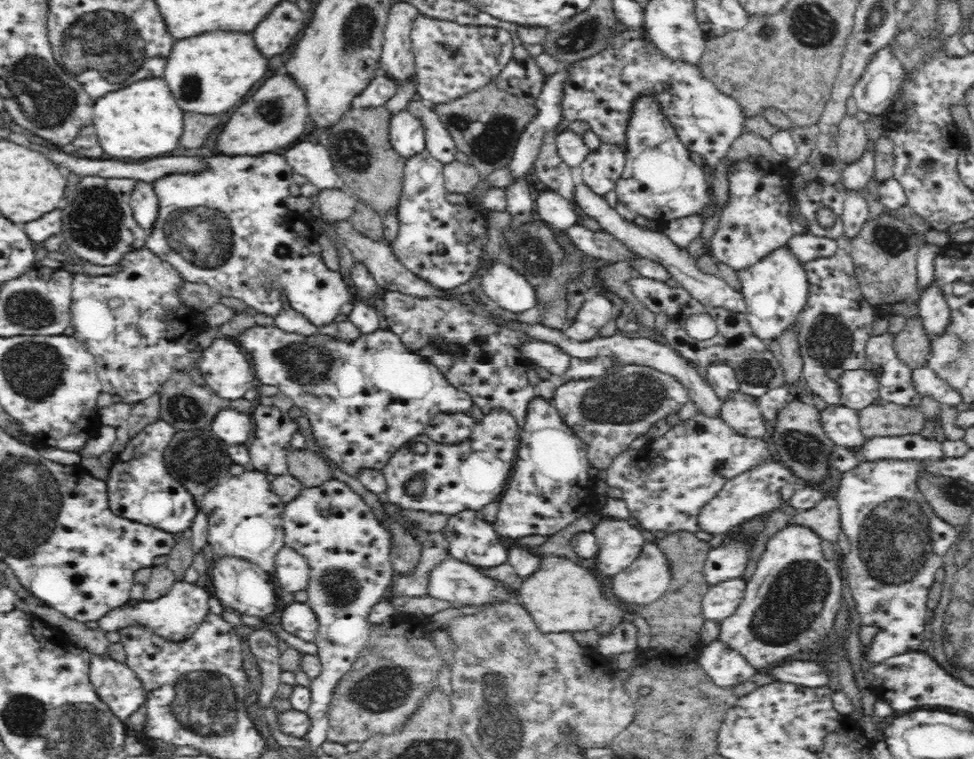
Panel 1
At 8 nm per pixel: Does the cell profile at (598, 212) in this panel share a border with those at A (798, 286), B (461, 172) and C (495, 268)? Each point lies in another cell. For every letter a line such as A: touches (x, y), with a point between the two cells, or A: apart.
A: touches (744, 300)
B: apart
C: apart

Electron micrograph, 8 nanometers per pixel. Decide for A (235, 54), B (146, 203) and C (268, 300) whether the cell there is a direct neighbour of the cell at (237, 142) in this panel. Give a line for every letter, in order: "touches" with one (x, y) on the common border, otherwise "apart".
A: touches (246, 98)
B: apart
C: touches (250, 154)

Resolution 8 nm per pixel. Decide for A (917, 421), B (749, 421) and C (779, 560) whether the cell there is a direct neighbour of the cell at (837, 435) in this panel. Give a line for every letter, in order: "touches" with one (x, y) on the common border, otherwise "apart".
A: touches (861, 426)
B: apart
C: apart

